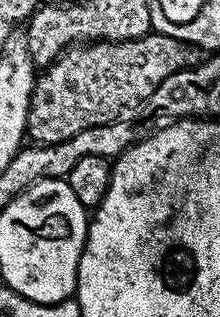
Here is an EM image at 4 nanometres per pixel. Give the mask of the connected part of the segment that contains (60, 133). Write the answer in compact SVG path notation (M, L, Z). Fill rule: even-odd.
M156 31L130 41L99 40L69 47L57 60L41 69L31 94L25 135L35 144L59 144L72 138L72 134L80 134L80 130L118 120L142 105L164 78L199 63L199 60L200 52L194 45Z

